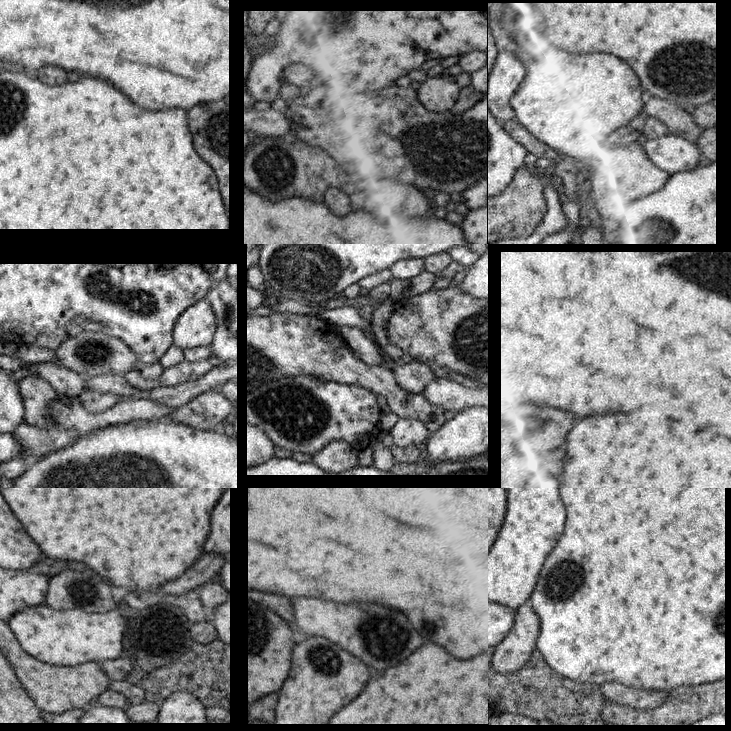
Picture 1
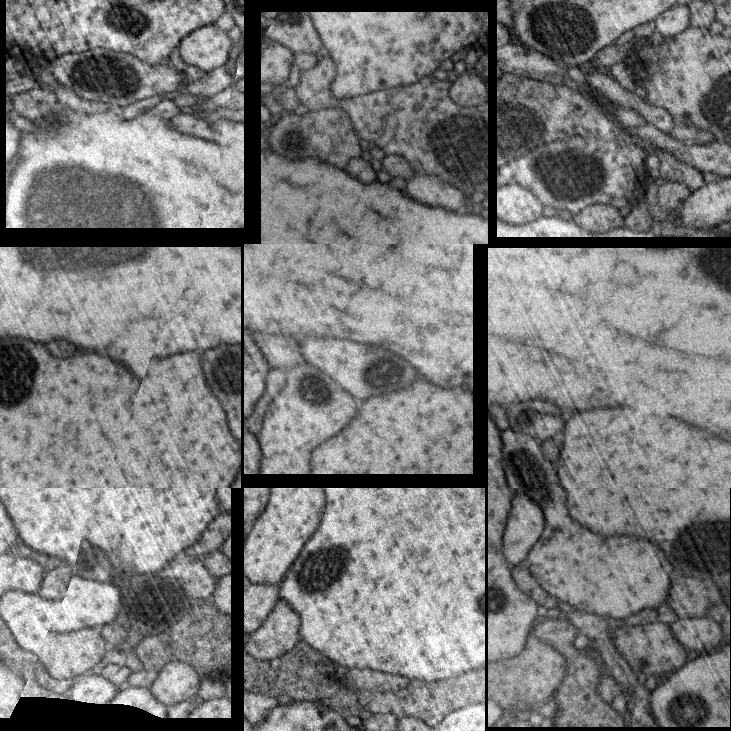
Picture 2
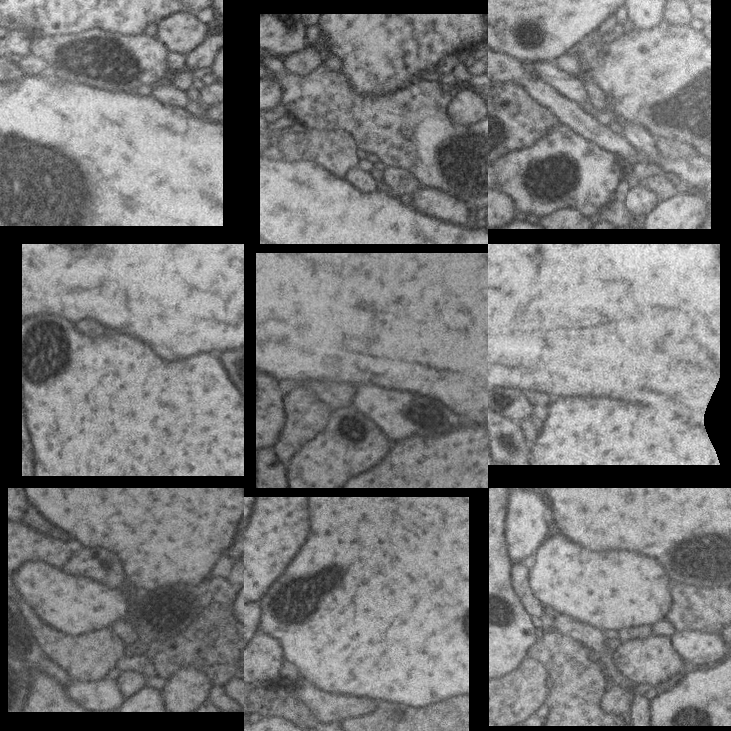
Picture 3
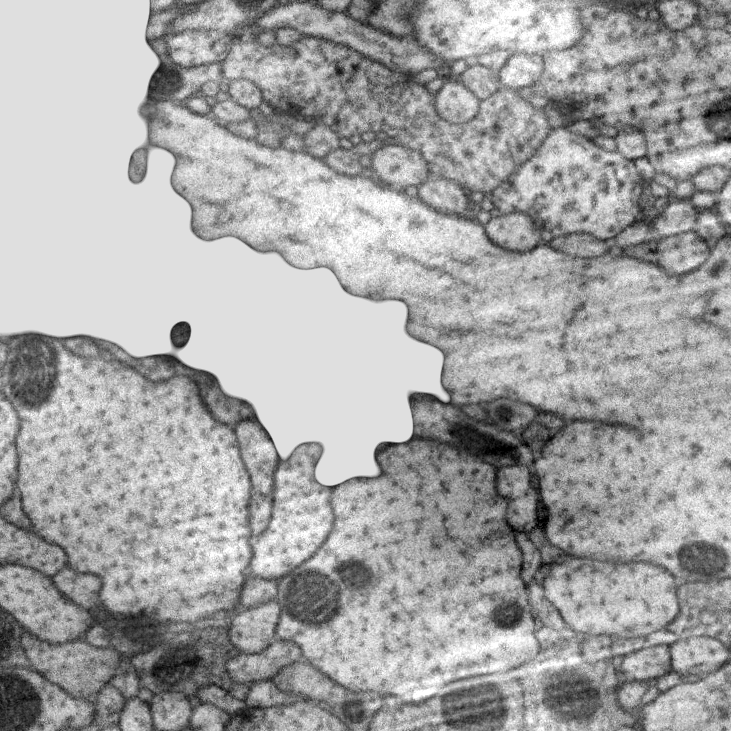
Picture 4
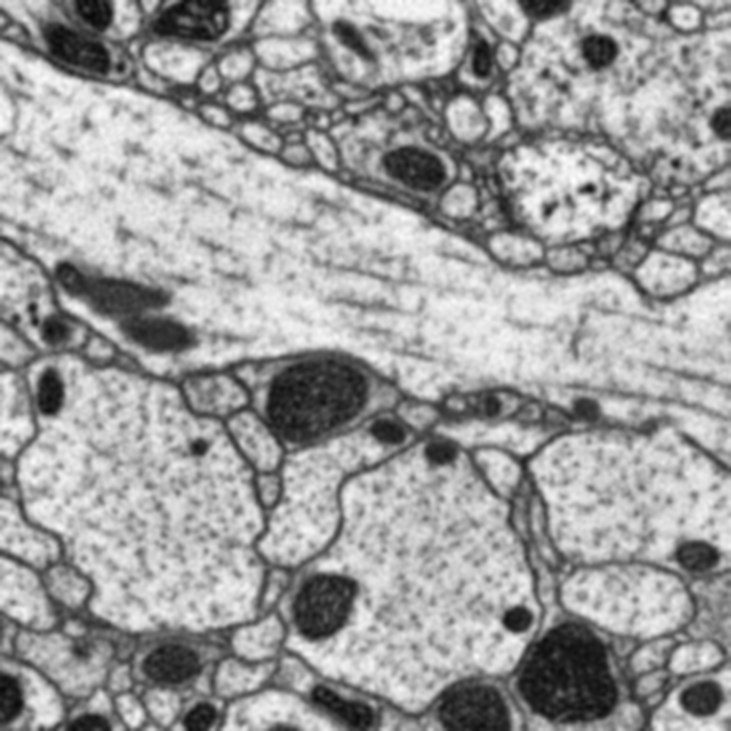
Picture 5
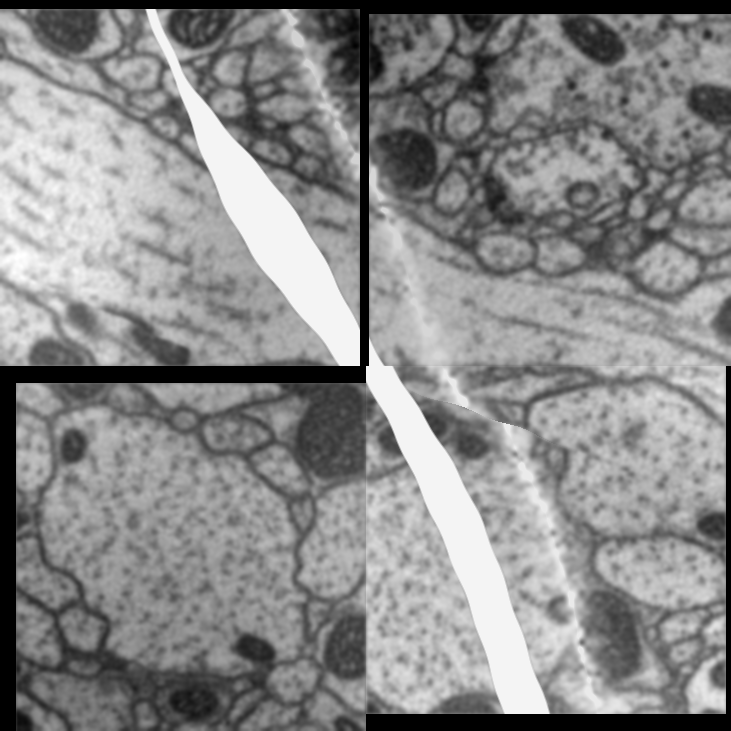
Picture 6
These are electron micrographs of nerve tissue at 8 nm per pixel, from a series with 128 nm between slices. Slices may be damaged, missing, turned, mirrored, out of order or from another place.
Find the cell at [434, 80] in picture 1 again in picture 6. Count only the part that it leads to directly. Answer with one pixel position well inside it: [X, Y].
[461, 122]

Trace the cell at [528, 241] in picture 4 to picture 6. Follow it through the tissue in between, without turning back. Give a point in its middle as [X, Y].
[504, 253]

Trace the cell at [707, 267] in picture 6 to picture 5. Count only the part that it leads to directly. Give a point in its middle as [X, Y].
[724, 260]

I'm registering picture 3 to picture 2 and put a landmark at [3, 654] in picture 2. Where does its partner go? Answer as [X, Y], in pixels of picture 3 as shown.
[28, 636]

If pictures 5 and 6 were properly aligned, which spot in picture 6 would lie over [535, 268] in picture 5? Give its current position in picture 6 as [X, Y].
[526, 259]

